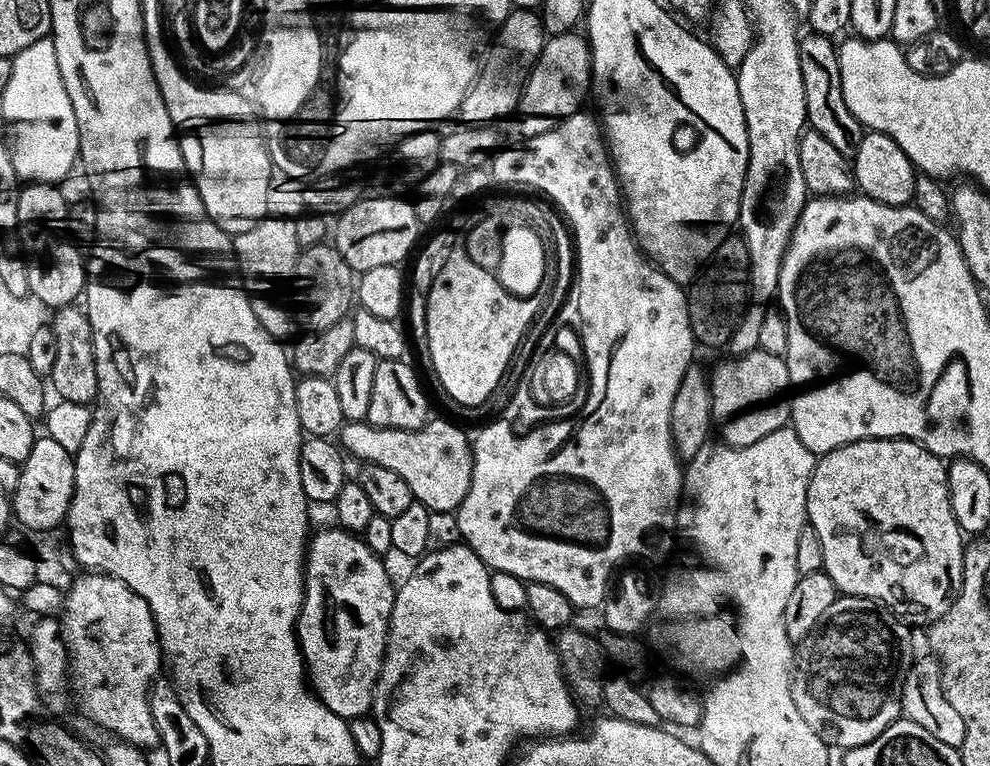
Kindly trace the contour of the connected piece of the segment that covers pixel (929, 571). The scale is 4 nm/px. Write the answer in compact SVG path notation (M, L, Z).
M859 440L846 446L838 446L834 450L823 453L816 461L816 469L812 472L810 486L806 494L806 510L808 524L818 534L818 542L822 542L823 571L834 582L834 586L844 596L861 596L874 600L877 604L892 609L897 616L913 626L931 626L938 622L956 605L960 596L960 588L964 585L964 550L966 547L965 533L961 532L954 518L954 510L950 506L950 490L948 489L948 470L945 461L926 450L913 440Z

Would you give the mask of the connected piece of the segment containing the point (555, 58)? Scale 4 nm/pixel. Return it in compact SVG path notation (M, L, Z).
M570 31L545 39L544 49L524 84L524 92L520 96L519 115L524 115L528 120L555 122L581 111L583 104L580 103L590 96L592 55L587 39L583 35L576 35L575 31Z

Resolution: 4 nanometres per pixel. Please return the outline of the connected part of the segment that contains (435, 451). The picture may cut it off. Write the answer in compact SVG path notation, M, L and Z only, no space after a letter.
M429 419L427 424L407 432L393 428L375 428L367 422L348 422L338 433L338 444L349 457L357 456L364 464L386 466L386 470L394 470L398 478L403 478L406 486L410 486L415 503L424 504L429 512L453 512L460 507L470 490L472 481L472 446L467 436L456 424L448 420Z

